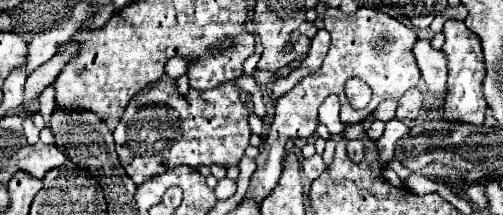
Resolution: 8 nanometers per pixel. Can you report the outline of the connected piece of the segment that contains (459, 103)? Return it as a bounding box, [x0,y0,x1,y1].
[437,22,487,124]

